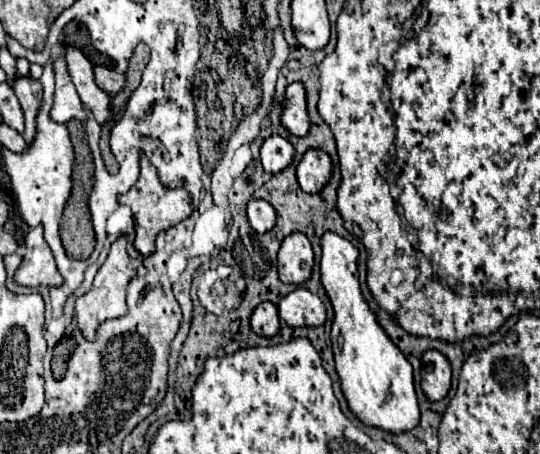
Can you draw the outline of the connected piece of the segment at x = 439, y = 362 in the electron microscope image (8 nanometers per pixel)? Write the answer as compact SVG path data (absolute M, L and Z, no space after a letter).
M425 351L421 367L421 389L429 401L441 401L451 387L449 359L439 351Z

